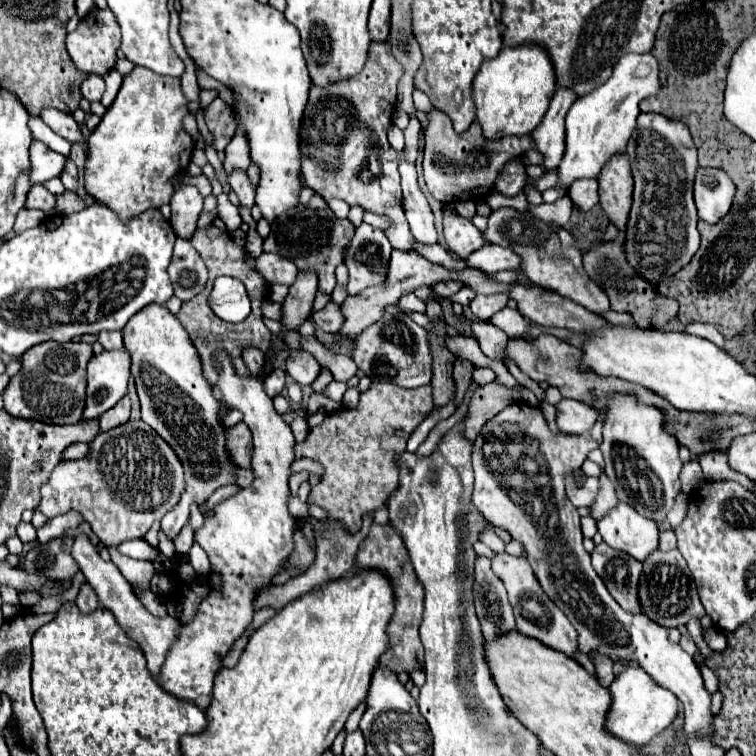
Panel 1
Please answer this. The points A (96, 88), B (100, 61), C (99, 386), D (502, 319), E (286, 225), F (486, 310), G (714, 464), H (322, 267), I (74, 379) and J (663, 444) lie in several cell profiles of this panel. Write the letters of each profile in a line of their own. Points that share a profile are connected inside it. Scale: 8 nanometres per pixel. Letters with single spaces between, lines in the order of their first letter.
A
B
C
D
E H
F
G
I
J

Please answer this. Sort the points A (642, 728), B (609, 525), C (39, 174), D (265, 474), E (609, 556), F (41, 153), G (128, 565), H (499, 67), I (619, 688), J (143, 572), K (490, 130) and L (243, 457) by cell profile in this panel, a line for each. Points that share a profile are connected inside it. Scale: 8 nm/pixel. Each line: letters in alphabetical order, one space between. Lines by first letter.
A I
B
C F
D
E
G J
H K
L

